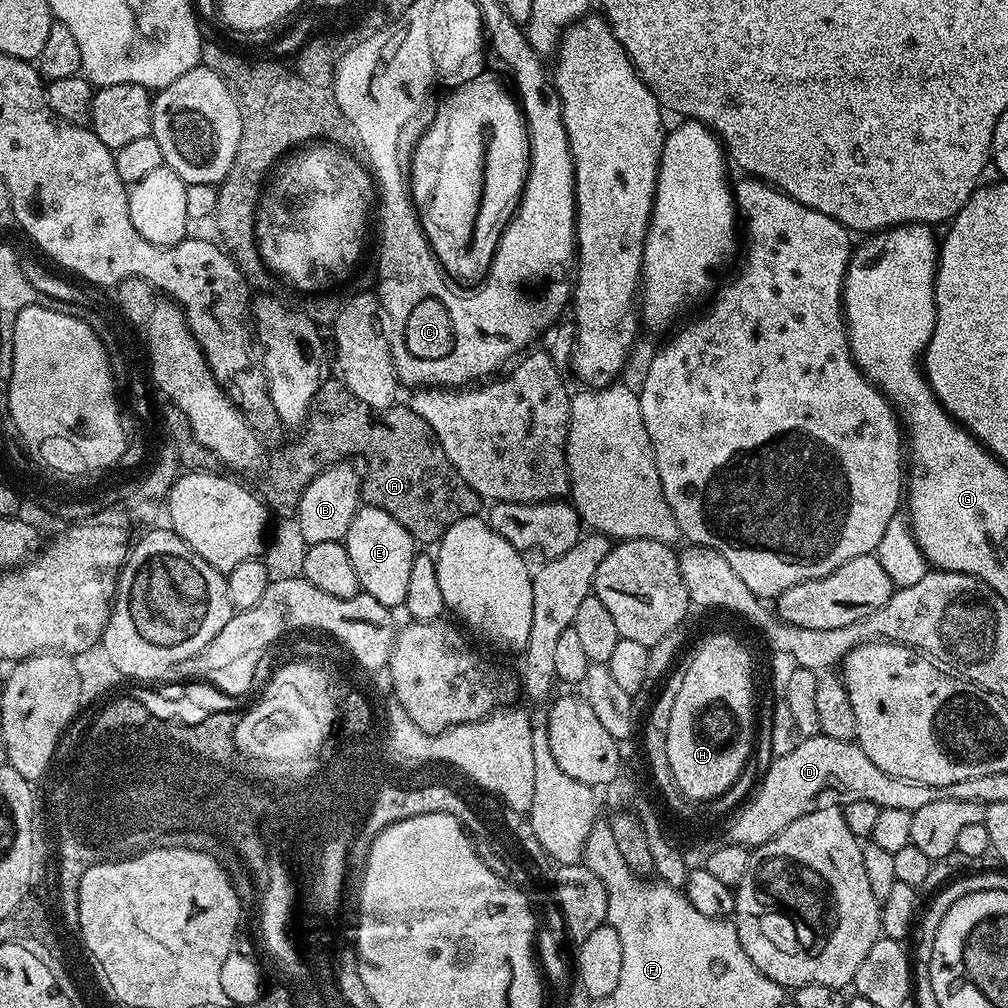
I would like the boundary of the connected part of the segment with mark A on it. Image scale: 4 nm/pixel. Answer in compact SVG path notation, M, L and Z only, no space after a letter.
M339 378L325 379L320 389L314 394L312 404L308 407L307 417L302 425L300 437L293 444L285 443L277 447L276 453L269 455L266 467L263 469L264 481L258 487L259 495L262 497L269 513L273 517L288 516L295 517L296 507L310 482L322 474L332 464L351 461L351 456L361 456L368 463L368 469L363 469L360 478L360 499L369 508L386 510L390 518L398 518L402 526L410 533L417 545L435 545L446 534L454 522L462 522L462 518L470 518L477 515L481 510L482 497L471 490L464 492L465 480L454 470L450 458L442 450L442 446L436 441L435 434L430 426L419 416L414 414L410 406L393 406L382 413L382 419L371 408L366 407Z

